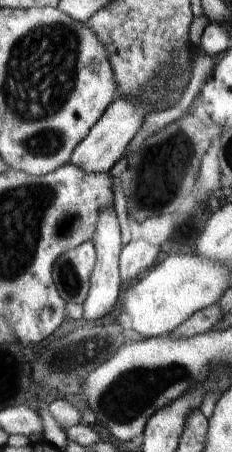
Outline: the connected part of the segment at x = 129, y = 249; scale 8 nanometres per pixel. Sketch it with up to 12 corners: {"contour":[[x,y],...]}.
{"contour":[[131,241],[119,257],[123,287],[151,268],[159,247]]}

